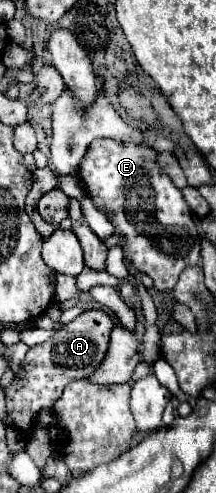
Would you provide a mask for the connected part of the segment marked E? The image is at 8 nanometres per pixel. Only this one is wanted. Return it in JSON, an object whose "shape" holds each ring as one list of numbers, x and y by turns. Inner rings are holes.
{"shape":[[94,140,82,158,78,176,84,184,84,190,92,196,92,202,98,208,106,208,114,228,126,234,126,242,122,246,126,258,130,258,140,272,148,274,154,280,156,290,172,290,178,282,180,272,188,266,198,264,198,224,186,206,182,192,156,164,156,150,144,144,136,146,116,140]]}

